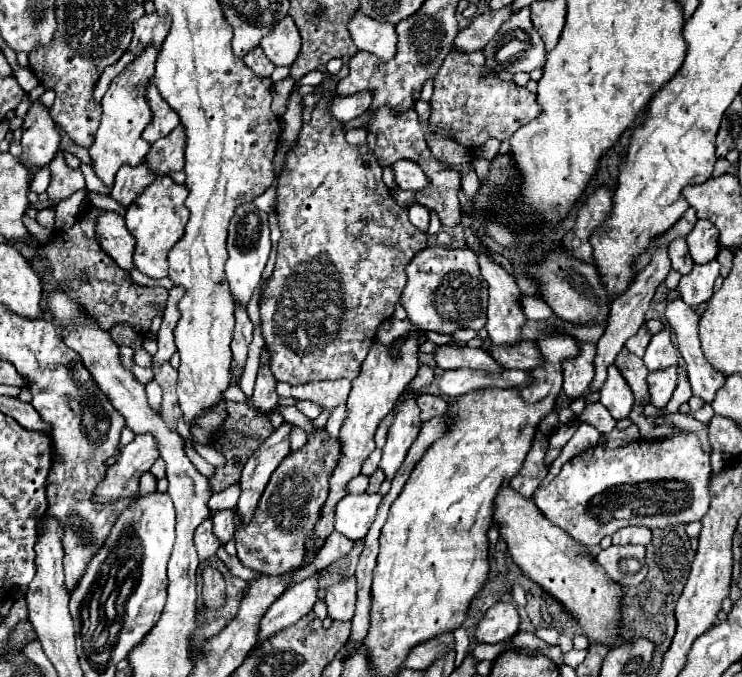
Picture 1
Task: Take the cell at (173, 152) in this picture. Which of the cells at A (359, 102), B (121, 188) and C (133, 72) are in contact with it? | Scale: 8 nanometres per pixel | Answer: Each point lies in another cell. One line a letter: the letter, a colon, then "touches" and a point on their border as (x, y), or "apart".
A: apart
B: touches (149, 168)
C: touches (147, 153)

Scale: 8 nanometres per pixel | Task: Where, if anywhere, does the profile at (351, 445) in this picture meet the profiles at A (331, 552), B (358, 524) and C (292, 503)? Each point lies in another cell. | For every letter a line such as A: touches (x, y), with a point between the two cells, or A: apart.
A: touches (318, 551)
B: touches (334, 511)
C: touches (324, 502)

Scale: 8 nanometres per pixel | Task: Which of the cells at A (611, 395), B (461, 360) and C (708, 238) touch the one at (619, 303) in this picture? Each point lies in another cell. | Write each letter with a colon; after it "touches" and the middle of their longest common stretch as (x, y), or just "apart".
A: touches (606, 375)
B: apart
C: touches (692, 228)

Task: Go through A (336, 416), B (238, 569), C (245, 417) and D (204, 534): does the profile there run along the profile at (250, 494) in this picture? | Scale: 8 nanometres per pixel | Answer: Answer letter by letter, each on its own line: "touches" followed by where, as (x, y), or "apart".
A: apart
B: apart
C: touches (252, 454)
D: apart

